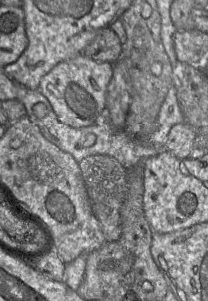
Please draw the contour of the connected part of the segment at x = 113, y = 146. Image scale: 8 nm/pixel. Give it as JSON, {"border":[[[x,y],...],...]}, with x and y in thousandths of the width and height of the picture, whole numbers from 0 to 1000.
{"border":[[[841,276],[813,292],[774,349],[755,422],[707,462],[663,462],[625,449],[606,429],[553,429],[534,409],[529,375],[510,359],[495,362],[442,415],[365,425],[288,405],[255,365],[231,362],[231,375],[212,392],[183,392],[168,382],[159,355],[178,342],[245,349],[188,299],[130,296],[111,316],[87,312],[82,329],[120,352],[130,385],[154,409],[188,422],[197,445],[284,495],[341,512],[375,542],[409,522],[486,512],[553,525],[615,565],[683,555],[702,525],[760,512],[788,492],[788,475],[827,419],[894,405],[856,332]]]}

